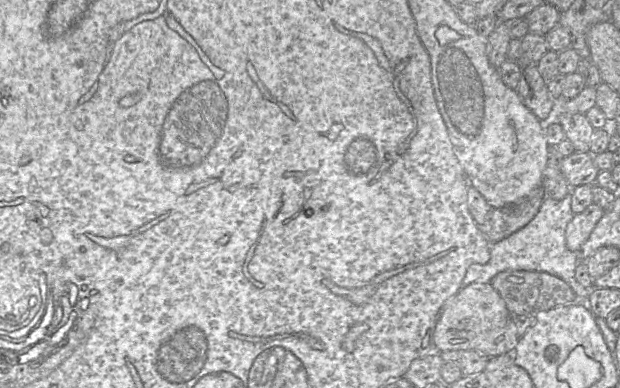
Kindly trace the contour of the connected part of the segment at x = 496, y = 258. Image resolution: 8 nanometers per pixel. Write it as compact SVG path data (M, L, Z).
M572 194L561 200L545 197L538 213L523 228L508 237L491 243L491 257L486 264L472 264L468 267L462 286L474 282L490 282L498 273L508 270L547 272L565 281L577 296L577 300L589 308L589 295L594 288L585 288L575 278L575 269L580 261L578 253L566 245L566 227L574 213L571 208Z

